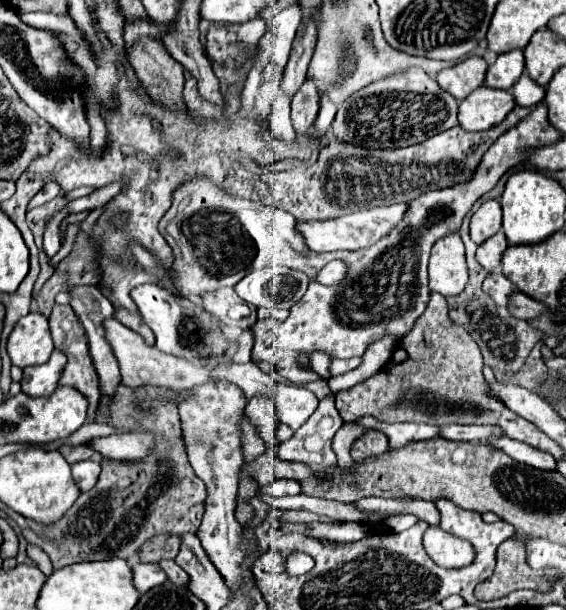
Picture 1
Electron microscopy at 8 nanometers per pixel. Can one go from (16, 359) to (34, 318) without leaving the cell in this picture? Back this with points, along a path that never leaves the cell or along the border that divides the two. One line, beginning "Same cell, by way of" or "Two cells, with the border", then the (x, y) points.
Same cell, by way of (32, 339), (39, 323)

